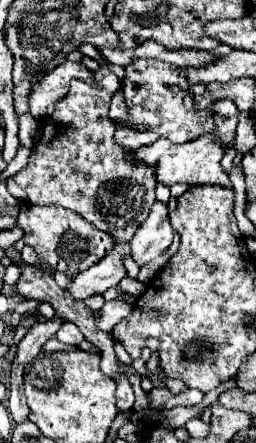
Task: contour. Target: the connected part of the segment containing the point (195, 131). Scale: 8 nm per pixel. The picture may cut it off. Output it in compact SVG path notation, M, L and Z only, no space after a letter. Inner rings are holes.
M134 59L126 67L128 77L128 113L122 118L130 121L140 131L154 131L160 137L170 139L172 143L188 143L210 131L216 133L220 129L220 141L224 151L230 149L232 141L236 139L236 125L238 125L238 107L230 99L216 101L210 111L198 113L192 109L192 95L188 91L188 81L174 71L174 67L166 67L162 61L148 61L148 59Z

